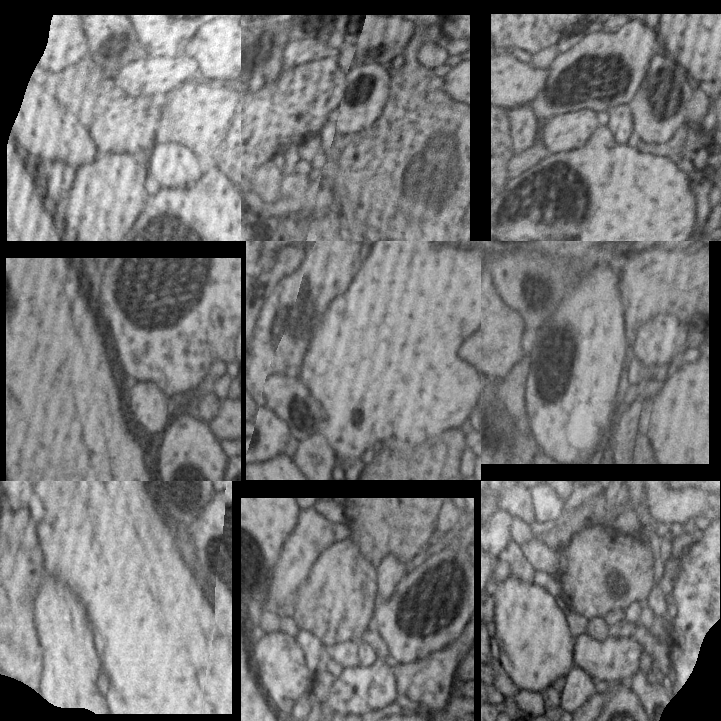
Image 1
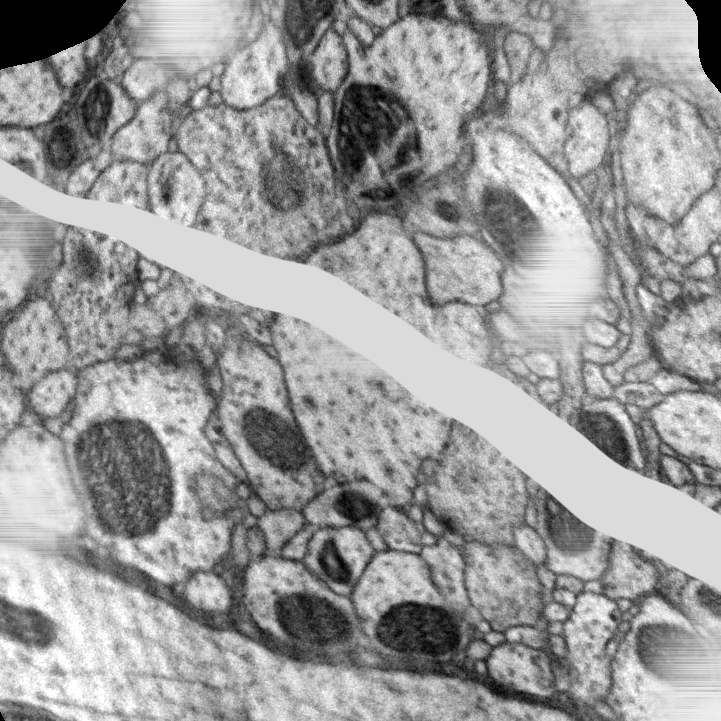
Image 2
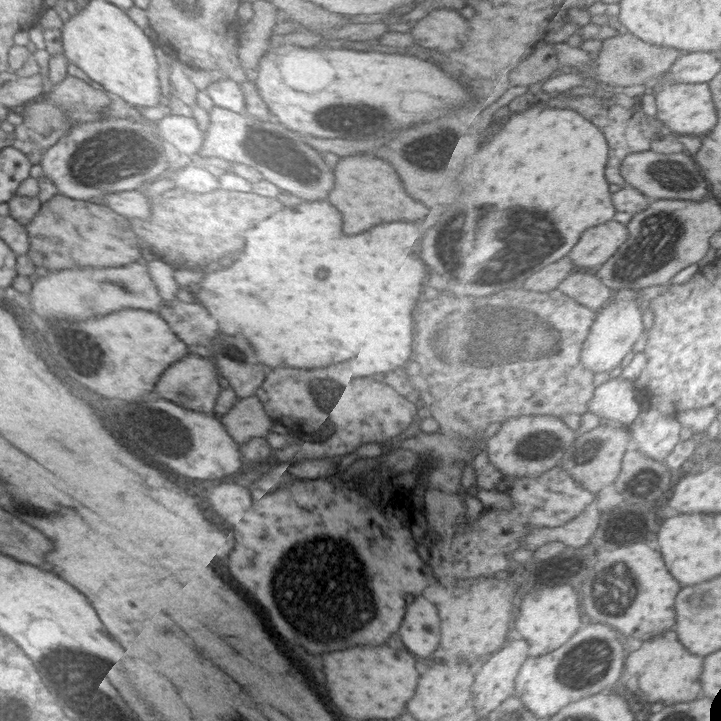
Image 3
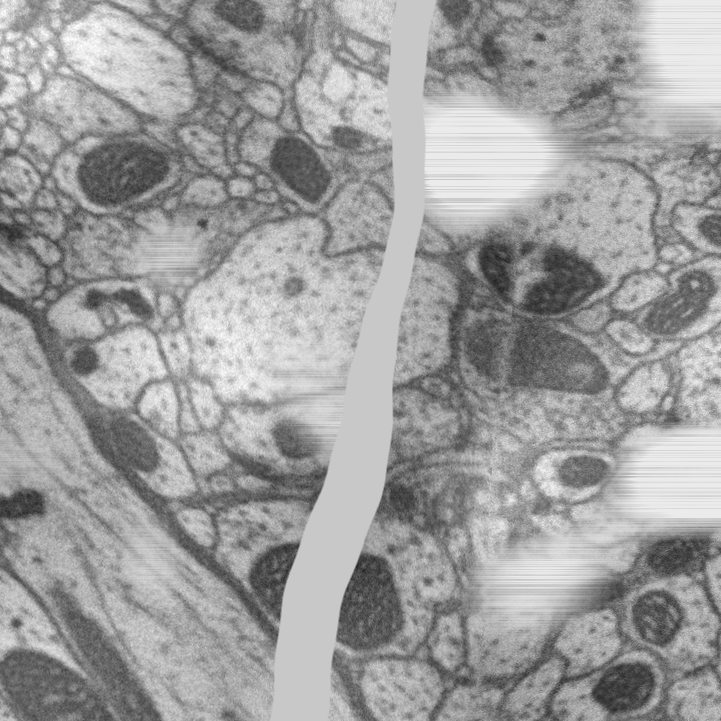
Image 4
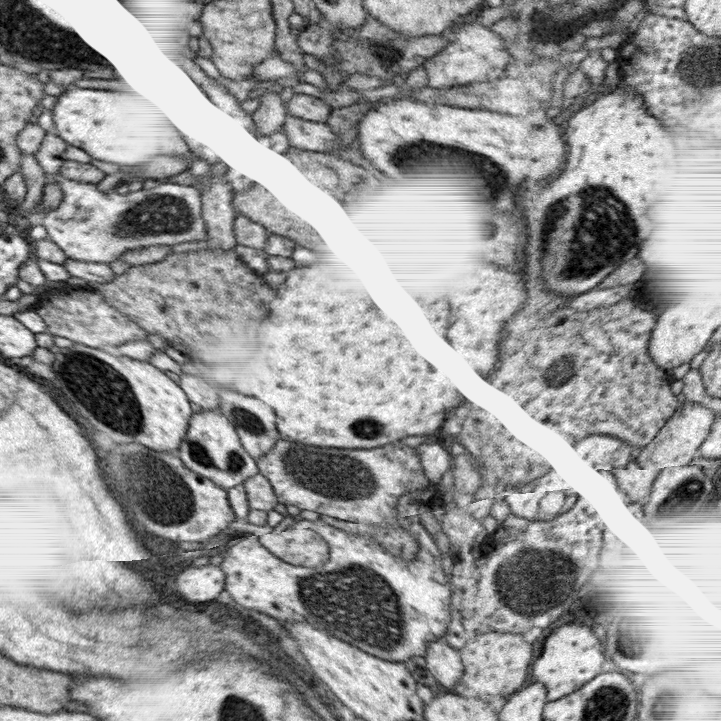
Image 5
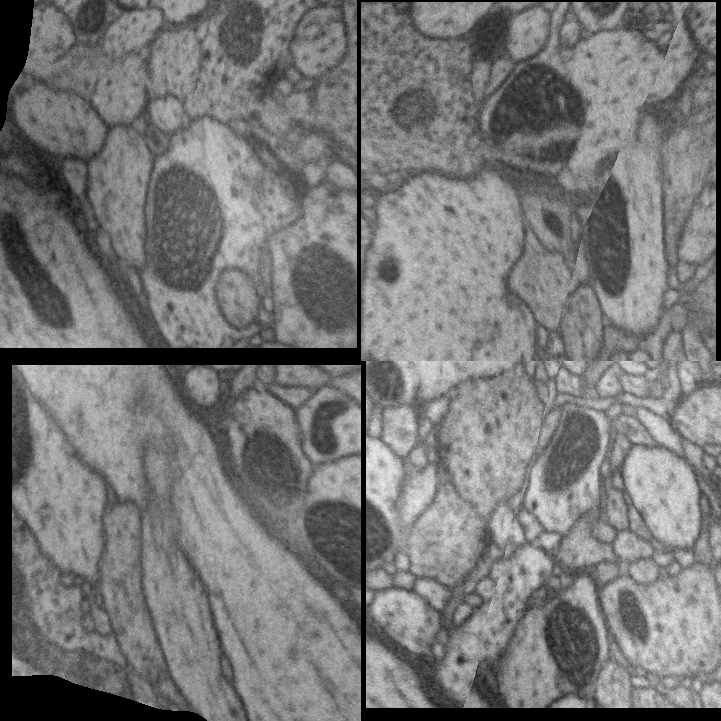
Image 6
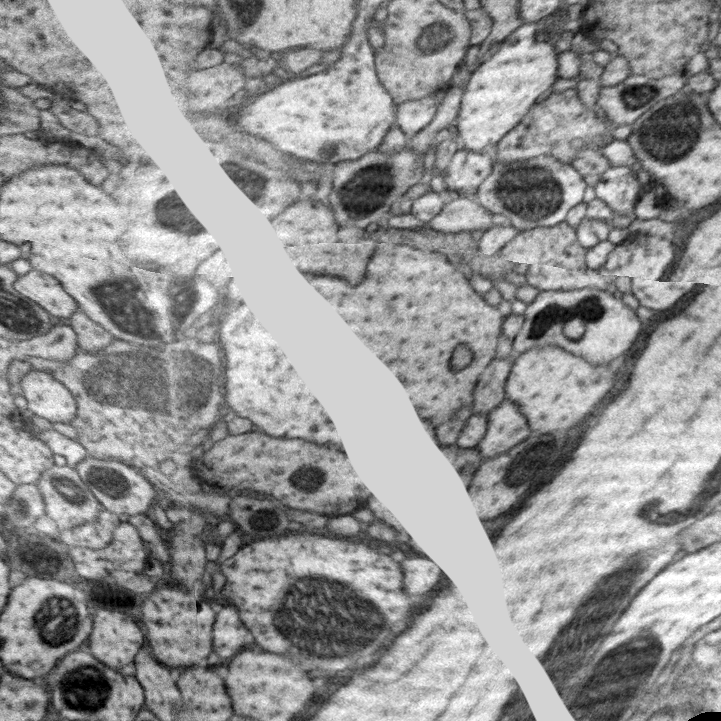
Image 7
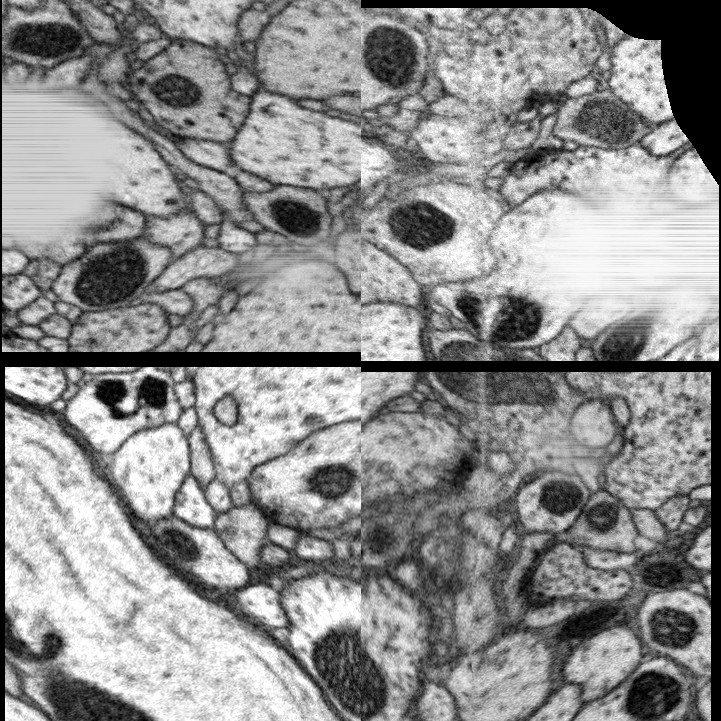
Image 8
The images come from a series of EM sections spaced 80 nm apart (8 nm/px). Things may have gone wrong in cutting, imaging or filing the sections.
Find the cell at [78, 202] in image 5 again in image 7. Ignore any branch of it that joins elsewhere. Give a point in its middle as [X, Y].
[539, 192]

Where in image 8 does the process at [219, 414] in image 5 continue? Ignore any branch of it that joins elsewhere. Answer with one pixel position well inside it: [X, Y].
[188, 503]

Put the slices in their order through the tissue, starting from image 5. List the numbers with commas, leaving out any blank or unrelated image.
5, 6, 2, 1, 3, 4, 7, 8

